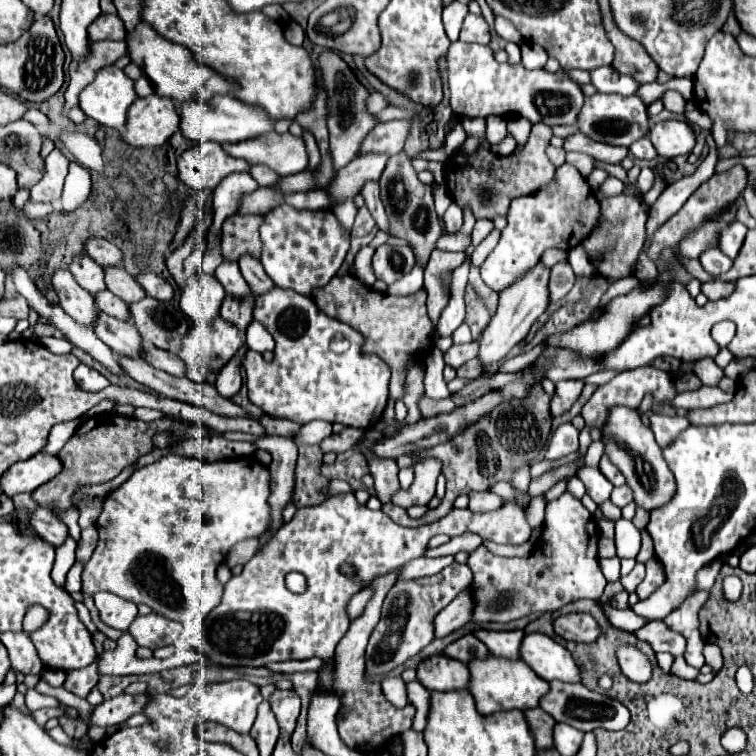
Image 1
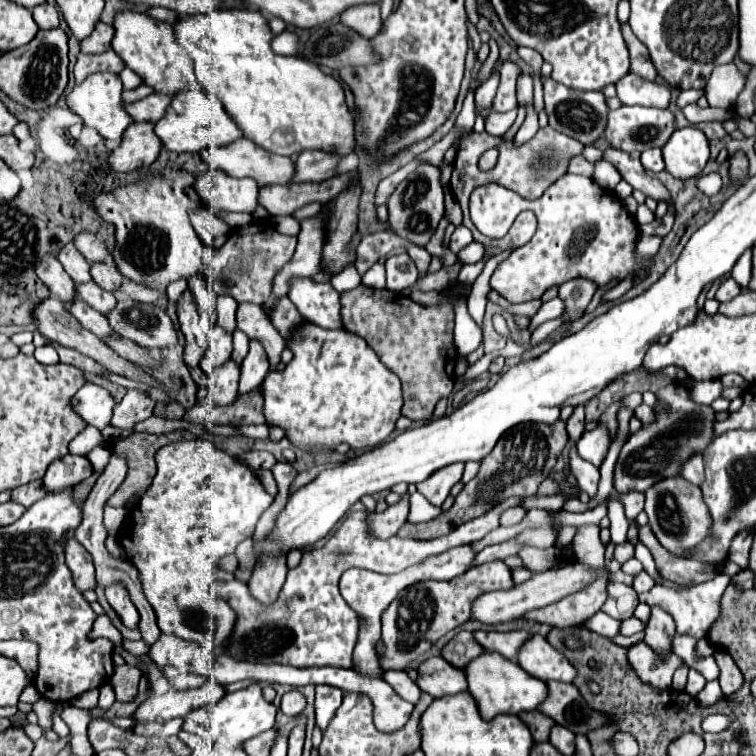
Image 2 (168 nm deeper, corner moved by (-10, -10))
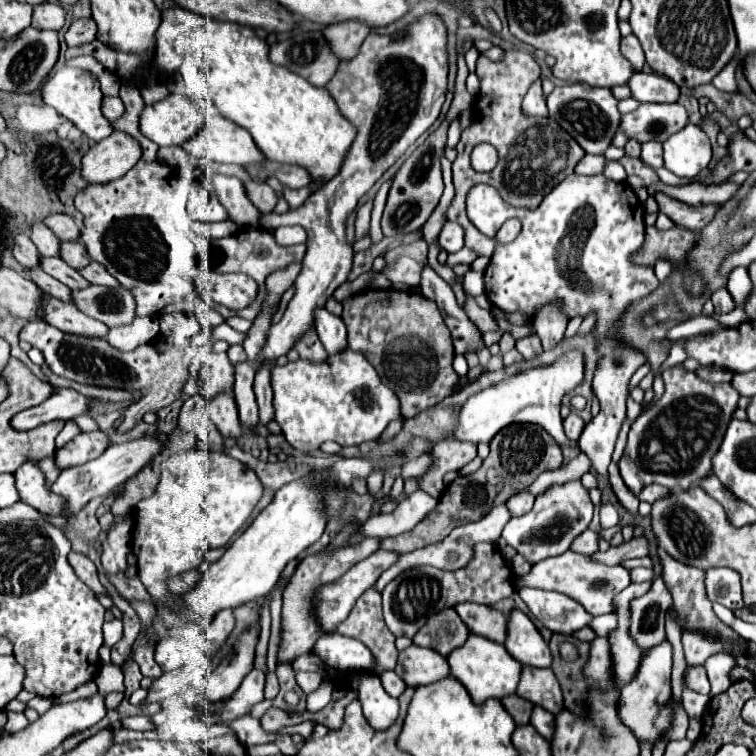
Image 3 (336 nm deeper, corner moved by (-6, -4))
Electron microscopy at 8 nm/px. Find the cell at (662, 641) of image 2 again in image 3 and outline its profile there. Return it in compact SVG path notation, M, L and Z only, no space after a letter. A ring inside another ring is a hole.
M668 640L652 646L650 650L644 650L640 666L634 674L634 678L622 686L620 690L620 718L624 724L628 724L638 740L654 740L670 726L672 722L672 710L670 710L670 670L672 670L672 644Z

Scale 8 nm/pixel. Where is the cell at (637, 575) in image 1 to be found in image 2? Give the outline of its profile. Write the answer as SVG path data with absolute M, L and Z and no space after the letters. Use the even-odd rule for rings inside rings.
M720 572L720 574L716 574L714 580L708 580L698 586L690 586L684 592L680 592L676 588L668 588L668 586L654 586L650 592L640 594L640 602L648 604L648 606L666 606L666 610L670 610L670 616L676 620L678 632L690 634L692 638L700 640L700 638L708 636L708 628L718 620L720 598L722 598L728 582L730 582L730 576Z

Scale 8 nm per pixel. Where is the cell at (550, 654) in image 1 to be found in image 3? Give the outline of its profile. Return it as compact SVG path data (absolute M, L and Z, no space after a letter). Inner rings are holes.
M514 610L510 614L508 638L504 646L524 666L534 666L534 668L552 666L552 654L546 640L542 638L534 622L520 610Z

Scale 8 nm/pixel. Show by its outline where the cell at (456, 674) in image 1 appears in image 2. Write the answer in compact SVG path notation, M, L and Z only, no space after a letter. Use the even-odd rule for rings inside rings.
M440 656L428 658L418 666L416 684L420 686L422 692L428 692L432 698L458 694L458 692L464 692L468 688L464 672L450 666Z

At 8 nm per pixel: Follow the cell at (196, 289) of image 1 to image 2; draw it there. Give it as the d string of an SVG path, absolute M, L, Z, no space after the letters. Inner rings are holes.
M218 324L214 326L214 330L210 332L210 346L204 354L204 362L210 368L218 368L222 364L226 364L232 356L232 336L226 334Z

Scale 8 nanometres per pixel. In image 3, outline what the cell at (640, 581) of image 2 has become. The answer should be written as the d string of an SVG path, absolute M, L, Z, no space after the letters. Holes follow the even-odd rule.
M632 582L628 588L618 594L618 628L610 634L610 646L614 652L614 674L618 684L630 682L630 676L638 670L638 660L644 650L640 650L628 634L628 614L630 614L630 600L642 596L650 590L652 582Z

